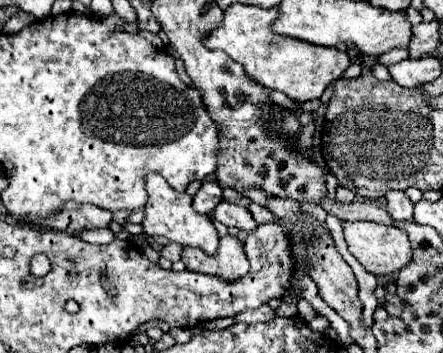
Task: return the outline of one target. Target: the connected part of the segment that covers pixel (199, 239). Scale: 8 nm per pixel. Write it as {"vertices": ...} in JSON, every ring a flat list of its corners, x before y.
{"vertices":[[151,172,147,176,145,188,147,188,147,194,149,194,149,200,145,204,145,214,147,216,143,220,145,234,149,234,149,236,165,236,171,242,179,242,183,246,195,246,195,248,205,250,207,254,215,254,217,252,219,234,217,234,215,226,211,224,209,216,197,214,191,208,191,196,187,192,173,190,167,184,167,180,161,174,157,174,157,172]]}

